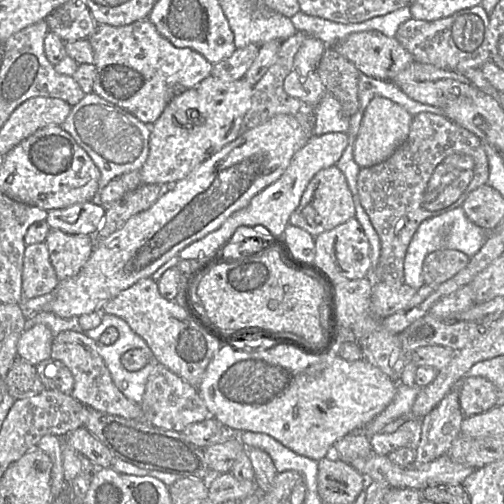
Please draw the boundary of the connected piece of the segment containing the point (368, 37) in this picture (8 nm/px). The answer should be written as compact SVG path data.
M365 31L350 34L332 47L336 52L350 61L360 73L383 81L391 81L402 70L407 68L414 57L398 42L376 31Z

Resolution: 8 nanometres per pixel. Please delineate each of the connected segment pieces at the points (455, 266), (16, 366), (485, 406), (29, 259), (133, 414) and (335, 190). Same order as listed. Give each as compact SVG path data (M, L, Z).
M441 249L427 255L423 263L425 285L441 284L464 269L470 257L459 250Z
M19 357L7 372L5 384L7 394L15 399L32 396L46 389L37 374L36 366Z
M464 377L457 386L457 392L464 417L482 414L496 406L497 390L483 377Z
M46 243L26 245L22 270L23 300L53 293L58 283Z
M63 331L55 335L51 359L61 361L71 371L74 378L71 396L80 403L94 410L126 419L139 419L143 415L141 404L125 397L115 386L109 370L98 353L97 341L87 337L84 332Z
M334 165L320 170L311 179L301 197L299 206L290 216L289 224L305 230L313 237L317 237L321 233L354 218L355 215L354 199L348 187L346 177Z

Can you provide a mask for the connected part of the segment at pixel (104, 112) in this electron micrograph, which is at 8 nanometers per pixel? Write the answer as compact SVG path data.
M95 93L85 94L80 102L72 106L61 127L87 152L99 169L99 191L113 179L140 171L148 158L150 126Z

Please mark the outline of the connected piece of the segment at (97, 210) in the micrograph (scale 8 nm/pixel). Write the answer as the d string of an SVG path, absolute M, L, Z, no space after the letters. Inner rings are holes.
M88 201L49 210L45 221L51 229L58 229L67 234L94 235L103 222L105 212L105 206Z

